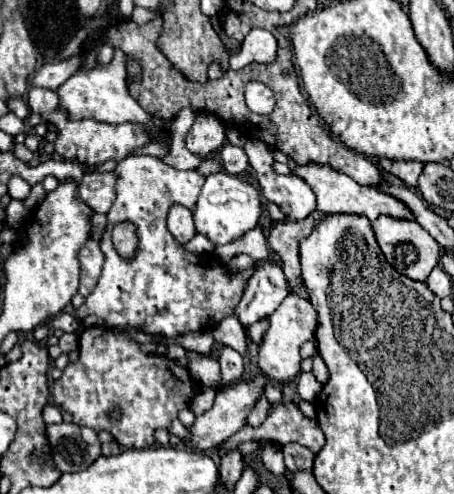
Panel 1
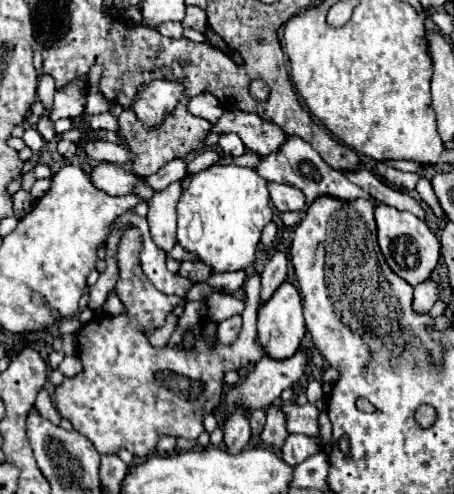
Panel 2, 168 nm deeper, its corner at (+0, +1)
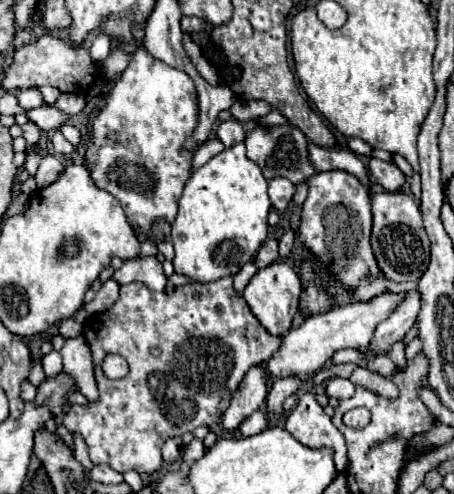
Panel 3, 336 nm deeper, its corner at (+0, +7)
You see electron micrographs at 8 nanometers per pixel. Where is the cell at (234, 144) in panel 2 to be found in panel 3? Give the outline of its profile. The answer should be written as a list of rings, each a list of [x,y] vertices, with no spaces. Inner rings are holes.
[[[226,120],[226,122],[222,122],[222,124],[218,126],[216,134],[218,134],[218,138],[224,142],[226,148],[230,148],[230,146],[234,146],[234,144],[238,144],[238,142],[242,142],[242,140],[246,138],[244,126],[242,126],[240,122],[236,122],[236,120]]]

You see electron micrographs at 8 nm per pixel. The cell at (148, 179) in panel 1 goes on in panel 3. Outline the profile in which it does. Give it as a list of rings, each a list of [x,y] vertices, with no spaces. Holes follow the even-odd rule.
[[[150,256],[150,258],[134,258],[122,264],[120,270],[112,276],[118,284],[130,284],[130,282],[144,282],[152,290],[164,290],[166,288],[166,276],[162,272],[162,264]]]

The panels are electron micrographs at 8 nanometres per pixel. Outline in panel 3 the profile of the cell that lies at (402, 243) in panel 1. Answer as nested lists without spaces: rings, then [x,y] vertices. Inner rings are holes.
[[[404,192],[372,194],[370,244],[384,278],[392,282],[416,282],[426,272],[430,260],[430,242],[424,230],[418,202]]]

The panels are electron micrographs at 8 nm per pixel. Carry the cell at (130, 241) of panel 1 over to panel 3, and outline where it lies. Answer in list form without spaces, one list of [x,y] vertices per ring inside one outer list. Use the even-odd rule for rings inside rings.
[[[226,276],[210,284],[194,282],[176,286],[172,292],[152,292],[140,282],[120,286],[120,298],[116,304],[106,312],[88,318],[84,324],[84,338],[92,348],[100,400],[90,406],[70,406],[62,418],[62,424],[70,432],[82,434],[92,464],[108,464],[120,474],[128,470],[152,474],[158,470],[158,452],[166,438],[182,436],[198,426],[218,424],[248,368],[268,362],[278,352],[284,336],[272,336],[258,322],[244,298],[234,290],[232,276]],[[108,354],[120,354],[126,358],[130,366],[128,376],[120,380],[106,378],[102,372],[102,362]],[[172,390],[188,390],[188,396],[176,396]]]

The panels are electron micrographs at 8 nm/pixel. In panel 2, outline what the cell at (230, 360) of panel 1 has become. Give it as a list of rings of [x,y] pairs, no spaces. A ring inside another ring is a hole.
[[[236,314],[224,322],[218,324],[218,340],[220,344],[224,346],[232,346],[232,342],[238,338],[240,334],[240,328],[242,328],[242,318]]]

